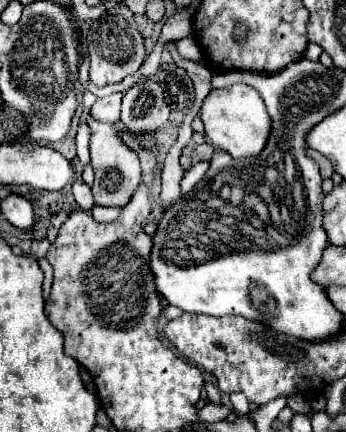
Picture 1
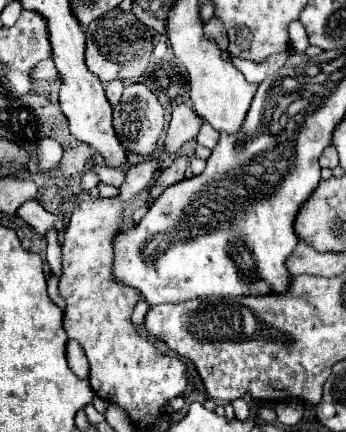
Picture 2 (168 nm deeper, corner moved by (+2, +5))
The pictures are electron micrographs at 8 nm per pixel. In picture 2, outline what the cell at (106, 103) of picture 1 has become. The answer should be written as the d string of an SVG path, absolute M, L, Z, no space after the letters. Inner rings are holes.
M114 80L106 84L106 96L108 96L108 100L110 100L112 106L118 104L118 100L120 100L120 96L122 96L122 90L124 90L122 80Z

